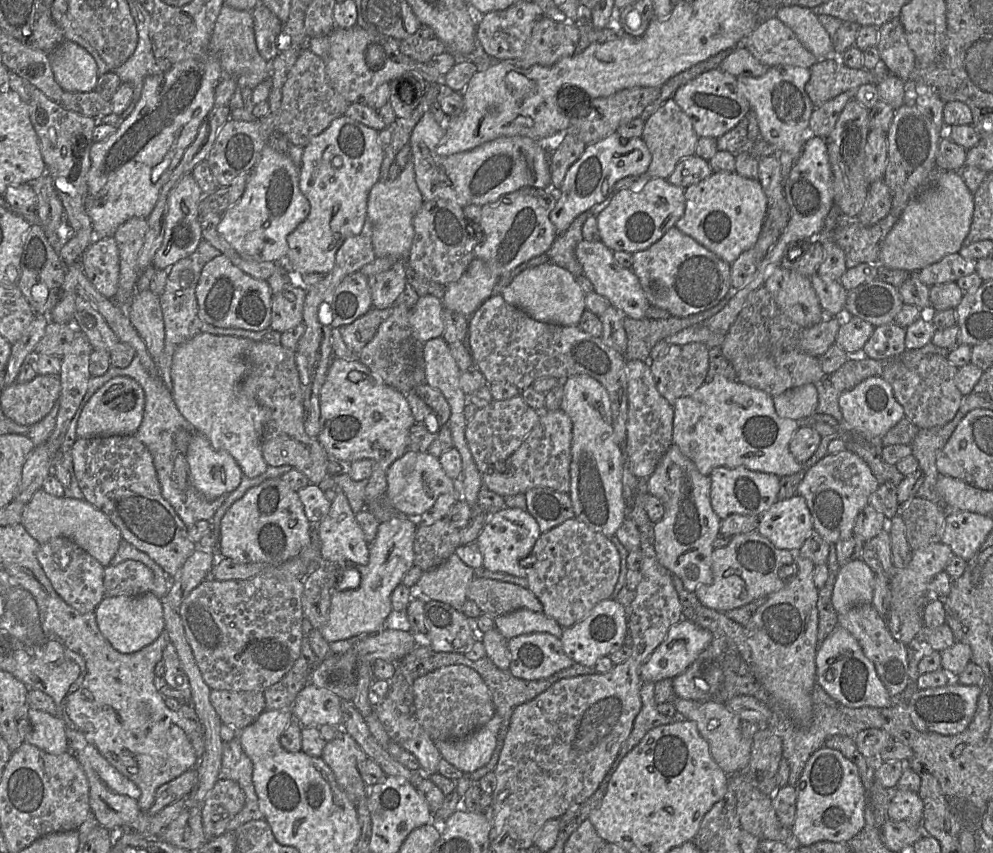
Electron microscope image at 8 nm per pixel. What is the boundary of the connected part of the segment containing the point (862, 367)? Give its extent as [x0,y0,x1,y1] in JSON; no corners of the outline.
[814,356,887,423]

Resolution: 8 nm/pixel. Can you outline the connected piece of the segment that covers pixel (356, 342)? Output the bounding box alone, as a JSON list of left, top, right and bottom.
[340,307,392,354]

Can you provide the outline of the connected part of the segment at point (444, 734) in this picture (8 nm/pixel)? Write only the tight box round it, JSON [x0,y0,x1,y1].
[412,664,496,741]

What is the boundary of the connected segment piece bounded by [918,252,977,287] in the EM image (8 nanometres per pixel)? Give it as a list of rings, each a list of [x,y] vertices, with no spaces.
[[[959,252],[949,254],[940,261],[920,270],[918,278],[928,287],[936,284],[956,282],[958,279],[975,272],[976,261],[962,257]]]

